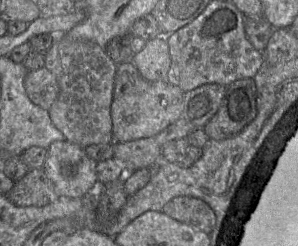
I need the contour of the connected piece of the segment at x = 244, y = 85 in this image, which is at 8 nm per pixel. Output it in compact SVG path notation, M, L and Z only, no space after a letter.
M253 78L238 79L225 86L225 95L217 112L202 127L209 139L222 140L241 132L256 117L256 85Z

